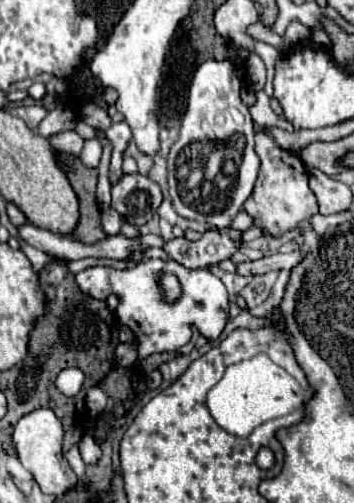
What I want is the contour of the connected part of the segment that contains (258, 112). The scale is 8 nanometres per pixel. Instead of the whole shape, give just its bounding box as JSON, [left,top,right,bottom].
[250,90,276,126]

